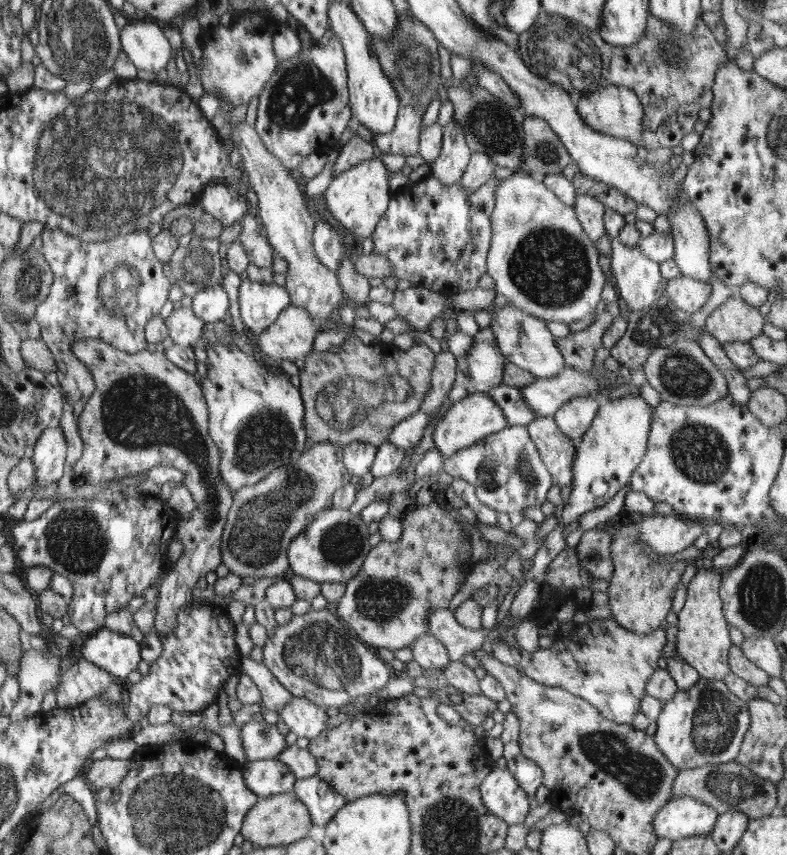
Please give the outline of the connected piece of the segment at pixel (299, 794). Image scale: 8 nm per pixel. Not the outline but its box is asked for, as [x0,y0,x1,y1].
[292,776,347,825]

